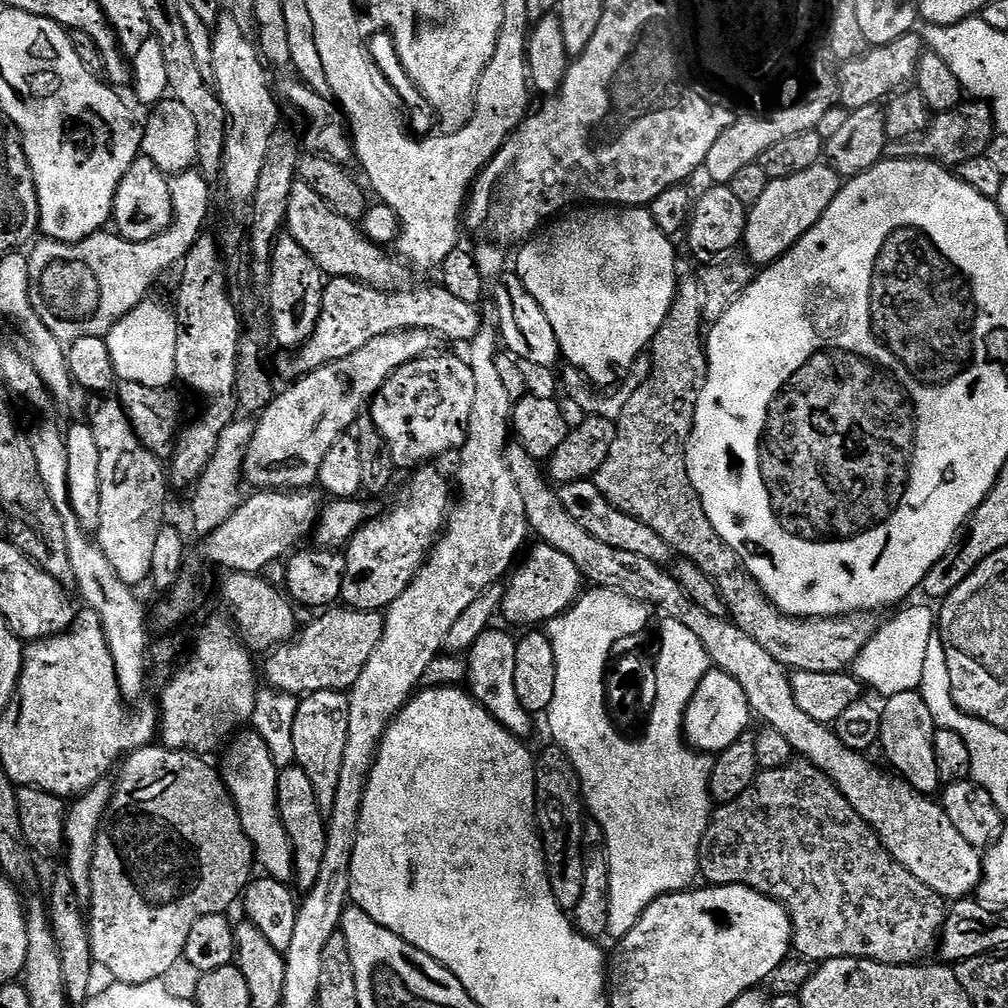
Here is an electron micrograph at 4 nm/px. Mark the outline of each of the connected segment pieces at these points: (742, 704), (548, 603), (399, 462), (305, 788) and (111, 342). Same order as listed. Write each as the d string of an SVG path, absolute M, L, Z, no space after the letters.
M709 670L702 678L698 690L694 690L690 706L686 706L683 737L688 747L701 754L719 754L749 731L748 716L750 717L748 699L742 686L738 686L738 682L730 678L730 674Z
M537 543L535 547L525 558L524 565L511 573L512 581L507 581L504 589L500 610L503 619L508 619L512 624L547 625L548 621L556 616L563 616L576 603L582 592L582 577L578 566L574 566L574 562L566 558L566 554L558 554L558 550L548 544Z
M433 354L402 366L380 387L380 393L370 401L370 415L374 426L382 434L390 450L390 458L397 469L415 470L427 465L435 456L455 453L464 447L470 426L470 406L474 406L474 370L467 359Z
M298 766L279 769L280 777L276 780L275 811L280 813L280 821L284 832L288 835L290 849L290 872L296 875L295 887L307 894L318 882L318 873L322 871L322 857L326 854L326 834L328 826L325 813L320 811L318 798L314 794L314 786L310 778L306 778L306 770Z
M145 298L130 314L126 314L107 334L110 358L120 380L142 382L142 386L167 388L176 380L174 350L178 347L176 313L171 307Z

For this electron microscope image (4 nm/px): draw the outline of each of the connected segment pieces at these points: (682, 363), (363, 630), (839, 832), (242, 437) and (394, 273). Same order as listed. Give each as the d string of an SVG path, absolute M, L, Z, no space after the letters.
M695 275L679 277L676 285L676 297L668 311L668 317L662 322L658 334L652 339L650 355L652 368L649 376L641 382L633 392L633 396L622 410L620 419L616 421L616 441L610 446L610 454L606 454L606 462L597 470L594 477L598 490L618 510L630 514L630 518L638 518L638 522L646 522L650 530L658 534L677 557L694 562L706 578L710 578L718 586L720 597L728 607L727 619L742 630L749 638L754 638L774 662L792 672L813 672L814 674L830 674L851 669L852 663L858 658L862 646L870 642L878 627L877 617L870 612L849 612L847 616L787 616L770 602L770 598L760 589L758 582L744 569L744 564L722 542L718 530L706 518L706 510L690 482L688 473L688 446L692 436L694 414L698 406L698 398L706 386L708 377L708 353L702 339L700 324L704 320L704 296L701 294L700 282Z
M333 606L321 611L317 620L301 627L292 639L277 645L263 657L264 680L269 689L290 692L300 698L309 692L347 693L358 682L358 674L370 660L384 629L380 612Z
M803 758L793 759L786 766L774 770L763 770L753 780L752 785L734 802L721 804L713 811L708 828L700 843L700 871L701 877L705 876L709 885L718 884L744 884L748 888L758 890L763 896L770 896L787 910L792 919L792 947L803 959L809 962L823 962L853 956L859 960L873 960L879 964L914 964L925 959L928 951L937 947L940 932L944 928L946 915L946 901L939 896L930 886L918 882L906 866L898 863L893 856L882 846L876 832L862 817L846 802L844 795L832 785L832 780L822 770L818 770L812 763Z
M237 418L230 426L226 426L226 430L222 430L222 438L218 438L218 446L191 493L193 494L192 520L195 528L200 532L199 535L205 536L213 532L241 504L242 465L255 429L256 425L251 419Z
M298 180L291 191L286 230L310 254L325 277L350 277L384 291L399 291L411 283L411 269L403 259L386 253L381 245L364 235L355 221L338 214L304 181Z

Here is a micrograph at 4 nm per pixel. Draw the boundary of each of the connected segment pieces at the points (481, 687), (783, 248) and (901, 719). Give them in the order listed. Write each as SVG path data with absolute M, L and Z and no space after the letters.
M490 626L485 632L478 634L474 646L469 648L466 653L468 662L466 691L468 695L473 696L504 729L521 738L528 738L528 735L532 732L532 720L534 720L534 716L533 713L525 710L522 702L518 702L518 686L514 686L514 662L516 661L517 637L515 635L511 636L510 633L503 632L502 629L496 627L497 626Z
M827 162L810 166L810 170L802 170L802 174L790 178L769 180L766 194L762 194L756 205L748 209L742 241L743 251L748 251L747 259L753 265L767 266L785 256L815 226L822 214L826 214L841 187L842 178Z
M919 691L894 694L883 701L880 708L881 730L879 747L884 747L884 756L892 763L891 771L899 779L905 780L916 792L929 798L941 791L938 762L934 759L934 734L937 726L926 710L926 702Z

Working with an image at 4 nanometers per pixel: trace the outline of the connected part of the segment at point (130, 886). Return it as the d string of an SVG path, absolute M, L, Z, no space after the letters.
M163 746L138 748L128 753L126 759L119 765L120 777L114 780L112 800L104 812L102 822L98 826L98 836L94 842L94 860L90 870L90 898L86 901L86 919L90 934L90 950L93 961L100 964L112 975L113 981L121 984L141 984L164 980L167 972L184 960L186 938L190 938L190 930L194 930L194 922L198 918L218 916L227 913L232 903L239 901L244 895L245 888L253 879L254 842L244 833L240 821L240 809L236 807L235 799L224 783L223 775L216 772L207 764L208 760L190 752L177 752Z

